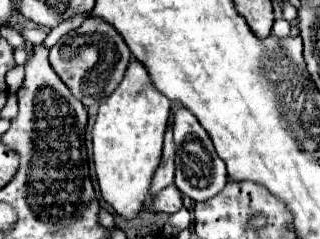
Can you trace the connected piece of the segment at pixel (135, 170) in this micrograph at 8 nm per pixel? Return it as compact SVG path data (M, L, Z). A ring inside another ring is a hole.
M137 60L129 64L117 90L99 106L93 126L95 174L103 200L125 220L133 220L149 196L169 116L171 100L151 84L147 68Z

